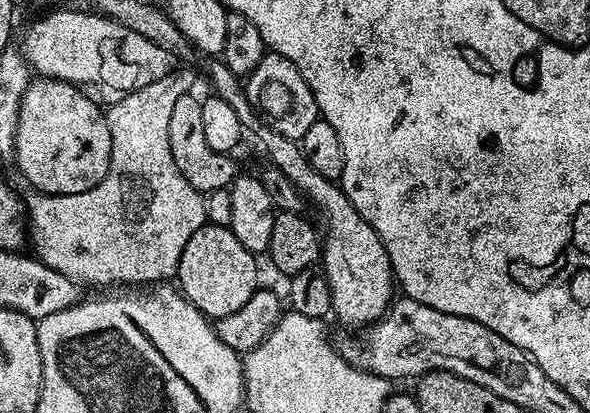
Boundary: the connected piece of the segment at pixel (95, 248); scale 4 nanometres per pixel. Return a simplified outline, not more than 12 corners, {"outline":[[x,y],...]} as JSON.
{"outline":[[188,65],[107,108],[92,191],[32,193],[35,258],[76,283],[160,285],[206,222],[170,113]]}

